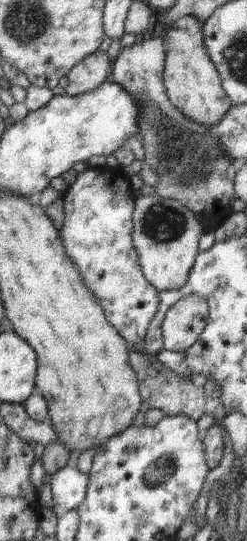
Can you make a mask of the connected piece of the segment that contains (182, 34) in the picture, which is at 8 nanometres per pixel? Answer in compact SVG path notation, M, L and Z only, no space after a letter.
M192 16L178 18L162 33L167 43L164 67L164 88L168 100L188 119L213 126L223 119L231 107L230 98L222 90L219 73L209 58L199 21Z

